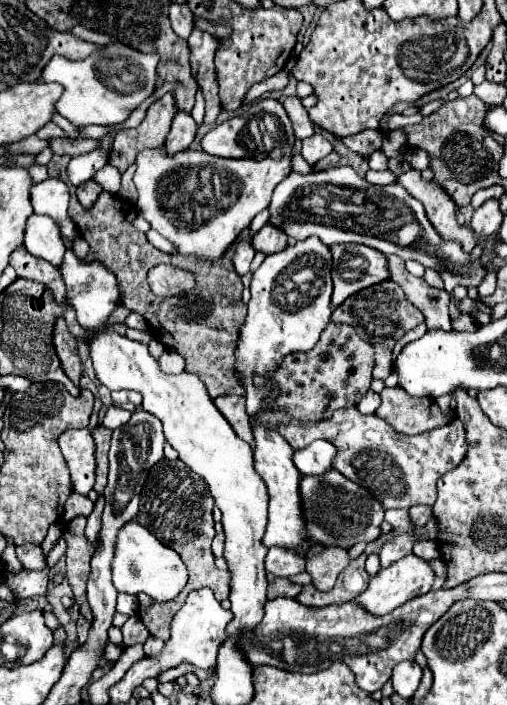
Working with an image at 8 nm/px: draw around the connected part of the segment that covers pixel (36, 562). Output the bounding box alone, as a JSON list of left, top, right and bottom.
[17,545,47,571]

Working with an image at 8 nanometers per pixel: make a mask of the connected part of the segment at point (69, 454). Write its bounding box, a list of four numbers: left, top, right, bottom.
[59,429,95,493]

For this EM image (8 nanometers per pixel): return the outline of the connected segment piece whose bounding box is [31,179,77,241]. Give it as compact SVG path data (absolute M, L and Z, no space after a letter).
M45 179L33 185L31 199L33 199L33 209L37 215L49 215L57 223L61 235L69 241L75 241L77 227L67 215L69 189L61 179Z

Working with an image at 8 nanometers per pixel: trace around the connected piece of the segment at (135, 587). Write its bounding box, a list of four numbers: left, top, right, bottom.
[111,521,187,601]

